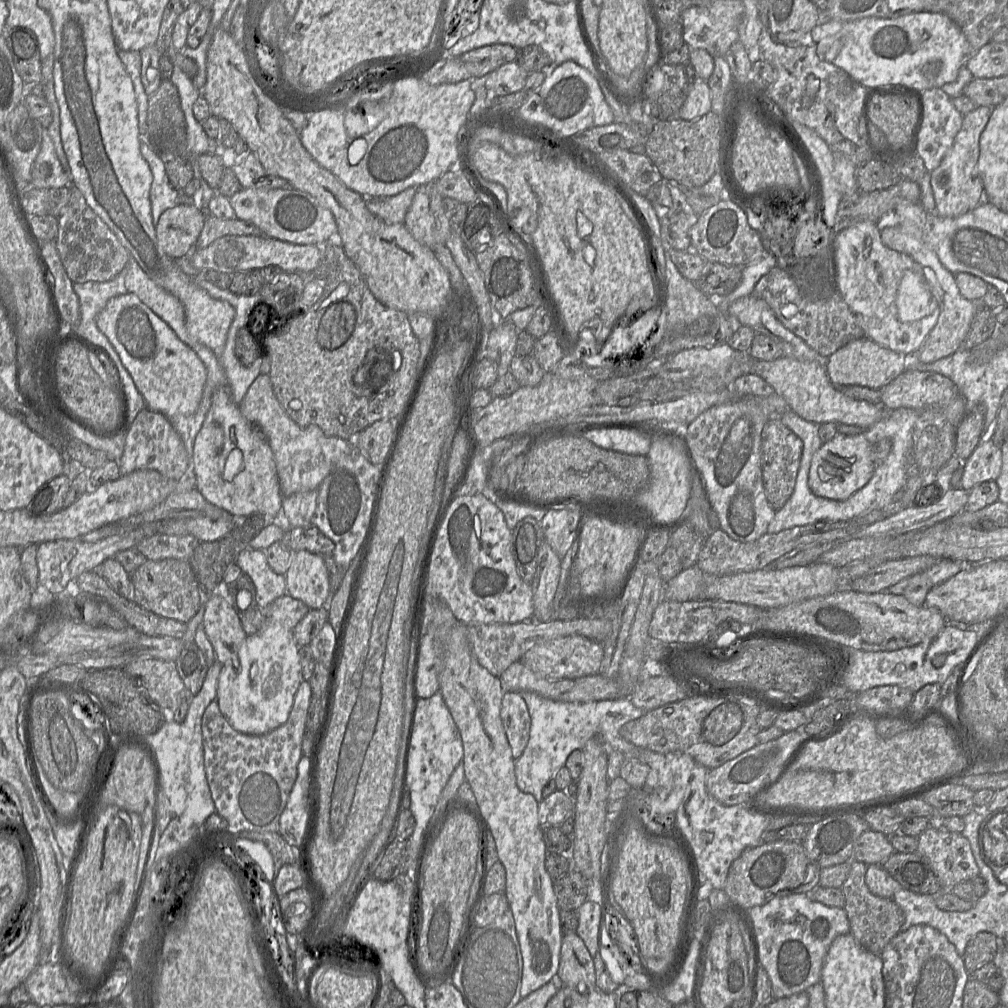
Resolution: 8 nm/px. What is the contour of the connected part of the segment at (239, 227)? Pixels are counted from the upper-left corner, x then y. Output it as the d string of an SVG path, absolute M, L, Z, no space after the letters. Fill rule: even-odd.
M209 217L204 222L204 227L195 244L195 249L204 249L216 239L224 236L263 236L263 232L254 224L239 219L224 220Z

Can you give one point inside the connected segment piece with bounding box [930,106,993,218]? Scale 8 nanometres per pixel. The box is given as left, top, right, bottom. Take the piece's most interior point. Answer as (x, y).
(957, 186)

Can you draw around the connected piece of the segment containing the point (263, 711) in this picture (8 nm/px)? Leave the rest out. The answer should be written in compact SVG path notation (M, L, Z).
M267 619L264 627L241 644L239 668L223 665L218 677L216 701L229 725L245 735L264 735L283 725L291 711L295 694L304 680L298 644L292 630Z

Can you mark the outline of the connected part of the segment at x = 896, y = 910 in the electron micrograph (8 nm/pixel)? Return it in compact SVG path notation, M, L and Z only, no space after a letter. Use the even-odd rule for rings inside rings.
M852 860L847 879L841 886L845 897L844 910L850 924L850 934L867 950L880 954L890 940L900 932L904 921L901 908L892 898L874 895L865 883L867 864Z

